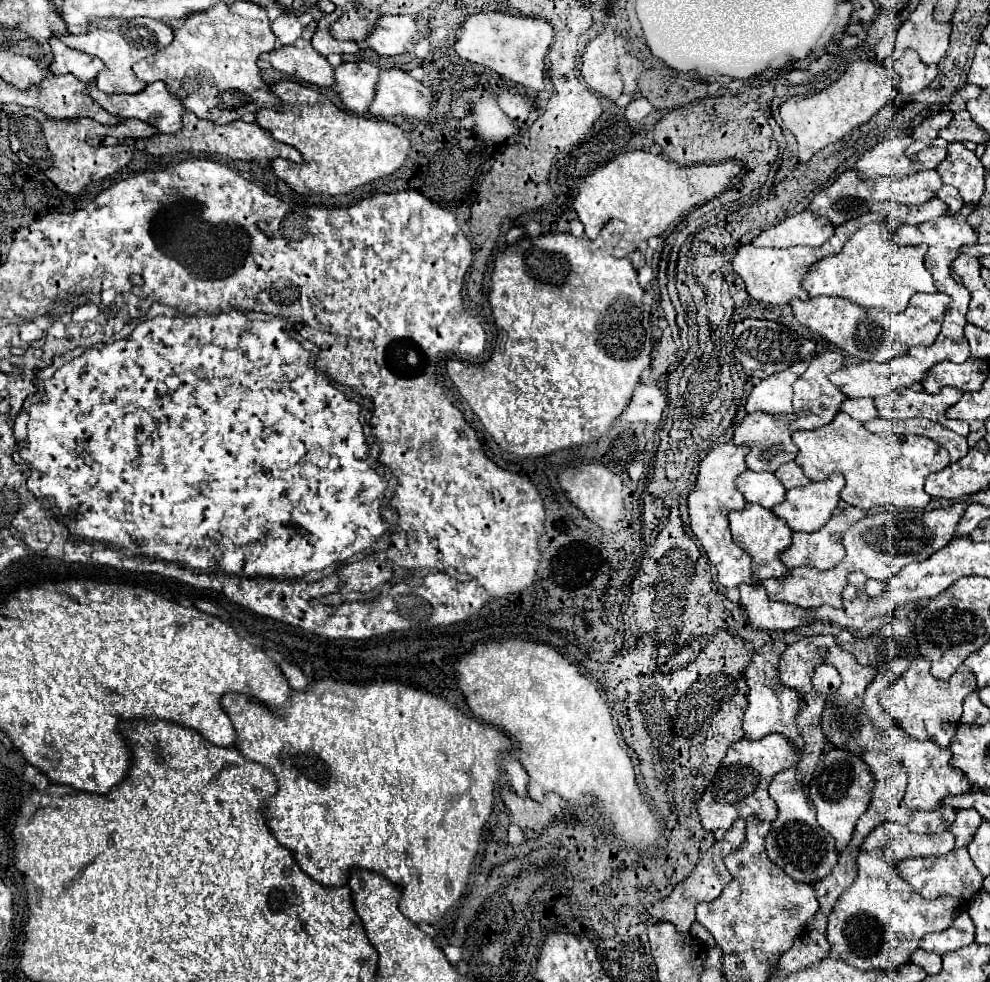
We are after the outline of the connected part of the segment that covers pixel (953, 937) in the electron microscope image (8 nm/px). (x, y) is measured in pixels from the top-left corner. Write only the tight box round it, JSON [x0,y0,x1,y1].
[920,913,974,953]

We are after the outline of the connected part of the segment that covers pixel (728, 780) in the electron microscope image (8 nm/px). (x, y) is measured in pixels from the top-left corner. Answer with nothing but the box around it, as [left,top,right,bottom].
[696,735,800,831]

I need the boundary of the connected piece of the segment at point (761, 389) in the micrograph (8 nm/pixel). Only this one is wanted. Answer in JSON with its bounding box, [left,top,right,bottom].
[746,371,798,413]

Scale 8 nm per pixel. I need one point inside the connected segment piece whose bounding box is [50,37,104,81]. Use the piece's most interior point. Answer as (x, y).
(64, 60)

